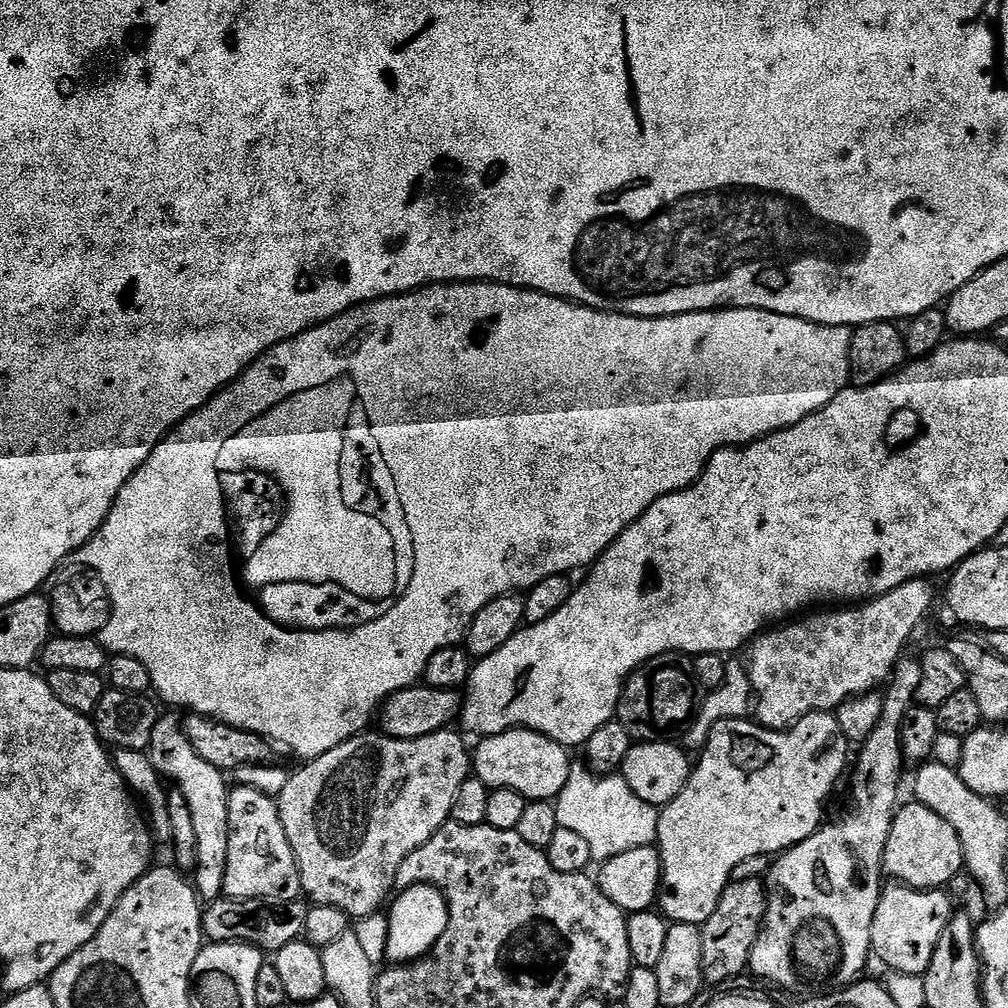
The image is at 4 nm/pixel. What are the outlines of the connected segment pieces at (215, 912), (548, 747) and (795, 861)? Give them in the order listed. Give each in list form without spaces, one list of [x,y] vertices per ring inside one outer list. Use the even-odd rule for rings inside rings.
[[[231,898],[211,901],[202,912],[205,937],[213,944],[255,944],[265,953],[274,954],[282,946],[303,937],[309,905],[296,903],[300,902]]]
[[[512,728],[497,736],[485,736],[479,743],[480,745],[474,748],[474,776],[475,779],[482,781],[489,790],[505,788],[522,794],[530,802],[534,800],[552,802],[564,789],[572,773],[574,760],[573,757],[568,757],[571,756],[569,749],[554,742],[549,736],[543,736],[541,732],[532,732],[529,728]]]
[[[901,659],[900,663],[892,670],[890,679],[887,681],[886,689],[883,693],[884,705],[882,706],[882,722],[878,722],[878,726],[874,726],[874,734],[870,734],[870,738],[865,740],[859,749],[860,757],[855,757],[854,768],[856,764],[856,781],[852,784],[852,805],[848,808],[844,820],[840,820],[837,824],[831,822],[825,823],[820,831],[815,832],[810,838],[806,838],[800,844],[788,849],[775,861],[776,865],[772,868],[772,873],[766,876],[766,887],[768,889],[768,909],[764,915],[764,922],[760,926],[760,934],[758,942],[752,951],[752,962],[750,972],[753,977],[759,978],[761,981],[769,980],[772,984],[777,984],[784,992],[793,992],[796,998],[807,998],[817,994],[827,994],[833,990],[846,988],[850,984],[856,983],[865,975],[864,967],[868,964],[868,956],[873,955],[872,950],[872,919],[874,918],[874,910],[880,901],[882,891],[882,883],[880,884],[880,876],[882,877],[882,861],[884,851],[886,850],[886,842],[890,838],[890,826],[892,820],[898,811],[898,803],[896,804],[896,791],[900,788],[900,771],[906,767],[904,758],[904,750],[902,747],[902,733],[906,727],[908,712],[916,704],[916,691],[918,690],[918,682],[922,679],[922,666],[919,659],[908,660]]]

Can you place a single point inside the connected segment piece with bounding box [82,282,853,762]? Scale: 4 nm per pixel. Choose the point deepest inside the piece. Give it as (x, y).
(478, 436)

